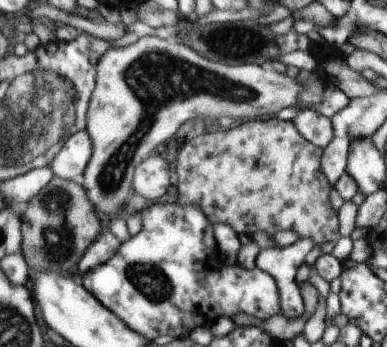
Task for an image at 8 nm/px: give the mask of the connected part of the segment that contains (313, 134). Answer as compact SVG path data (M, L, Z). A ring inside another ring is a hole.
M315 107L299 110L291 121L297 127L298 134L301 134L302 138L313 143L314 146L323 149L332 140L330 119L320 115L318 111L315 111Z

